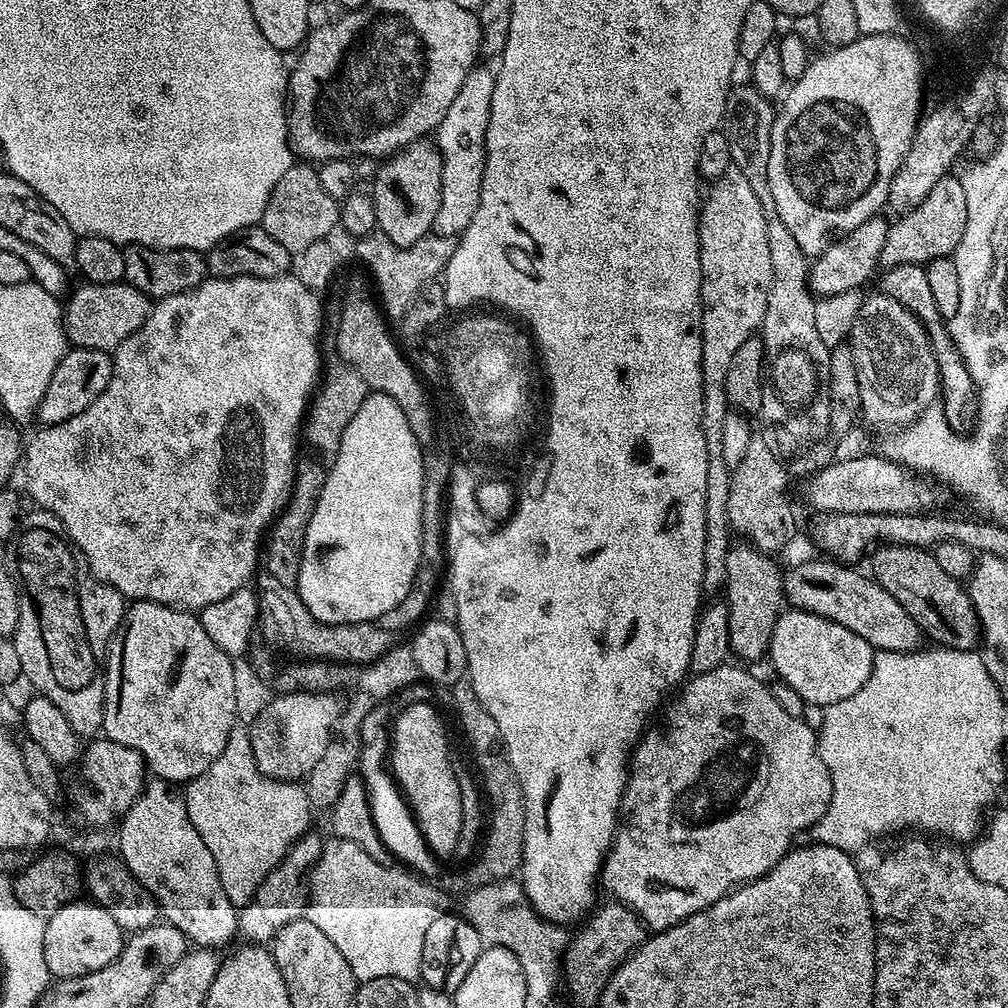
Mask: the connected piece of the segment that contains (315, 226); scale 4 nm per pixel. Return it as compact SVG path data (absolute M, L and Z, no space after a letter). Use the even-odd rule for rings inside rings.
M293 162L290 170L278 178L278 186L274 186L270 202L266 202L262 227L274 242L295 254L332 233L340 223L340 207L337 200L322 190L319 171L311 163Z

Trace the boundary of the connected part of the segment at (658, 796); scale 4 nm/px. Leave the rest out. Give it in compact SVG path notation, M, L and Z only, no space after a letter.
M721 666L708 673L693 675L679 689L680 697L668 709L663 709L664 717L656 725L653 723L641 735L630 756L630 775L628 784L624 787L624 796L620 799L612 847L608 849L608 855L604 858L602 884L603 887L604 884L608 887L608 892L612 895L609 897L613 901L627 904L643 920L645 929L653 933L673 928L675 924L680 924L686 918L706 910L733 888L750 880L757 880L759 876L765 876L793 847L792 836L798 835L799 832L807 833L812 825L822 818L822 814L826 814L826 806L830 806L831 776L827 772L825 762L822 762L819 756L817 733L813 726L811 728L806 721L791 716L780 705L779 698L758 677L751 676L744 668L728 667Z

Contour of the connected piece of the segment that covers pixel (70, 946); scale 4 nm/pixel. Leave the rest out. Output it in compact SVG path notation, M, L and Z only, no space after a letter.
M84 898L77 899L47 917L44 926L44 953L48 975L61 981L102 970L118 958L125 943L126 932L115 921L111 907Z

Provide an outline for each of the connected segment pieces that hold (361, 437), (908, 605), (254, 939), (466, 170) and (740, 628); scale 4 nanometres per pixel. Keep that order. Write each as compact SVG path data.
M372 420L372 424L368 424L368 428L364 428L364 424L360 424L360 428L346 426L346 434L342 434L337 457L334 458L329 476L326 478L318 502L314 506L314 514L306 528L301 568L298 570L295 589L299 592L300 598L310 614L319 623L338 625L379 621L380 616L386 614L387 611L394 610L406 598L415 581L419 554L422 550L422 502L424 501L424 485L426 483L424 475L425 453L422 451L422 445L419 441L412 444L412 452L408 452L408 436L404 436L404 432L400 432L400 436L396 436L396 432L384 432L384 428L388 428L388 424L392 424L392 420Z
M882 544L871 553L871 560L872 579L879 582L882 590L886 590L886 594L890 594L890 598L894 598L894 602L910 614L910 618L914 618L921 633L932 639L929 641L963 652L973 651L981 643L980 619L968 597L967 587L961 581L950 578L950 574L945 574L938 562L934 562L929 549Z
M309 830L293 844L282 862L258 886L254 898L238 912L238 932L245 941L257 946L267 945L290 922L301 919L310 903L310 873L318 862L326 840Z
M483 66L469 72L450 110L446 110L446 118L442 118L434 133L434 143L442 154L442 202L434 225L437 236L459 237L470 226L474 210L478 210L486 158L486 130L495 85L495 75Z
M733 543L728 549L726 570L728 577L722 589L728 605L730 622L731 655L754 662L768 656L768 647L772 645L772 631L776 620L785 607L784 572L779 568L767 551L761 551L751 543Z

